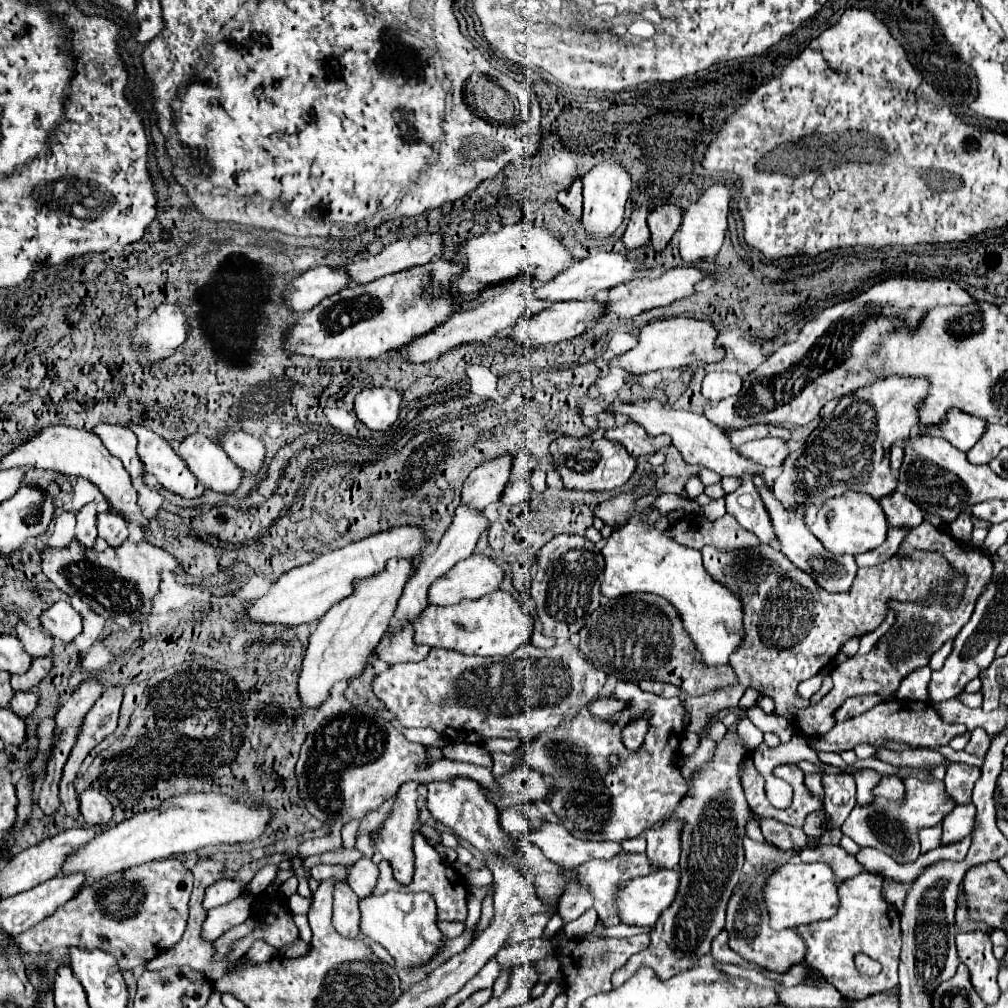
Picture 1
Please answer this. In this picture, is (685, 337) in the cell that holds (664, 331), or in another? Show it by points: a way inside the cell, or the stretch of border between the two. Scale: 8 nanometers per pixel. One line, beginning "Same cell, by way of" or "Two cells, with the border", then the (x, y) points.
Same cell, by way of (675, 335)

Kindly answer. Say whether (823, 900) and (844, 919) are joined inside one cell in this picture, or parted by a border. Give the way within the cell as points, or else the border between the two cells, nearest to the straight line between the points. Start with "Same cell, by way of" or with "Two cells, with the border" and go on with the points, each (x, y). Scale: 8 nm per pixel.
Two cells, with the border (796, 929), (805, 924), (812, 924), (819, 920), (832, 918), (837, 913), (840, 906), (840, 898), (837, 894), (838, 883)

